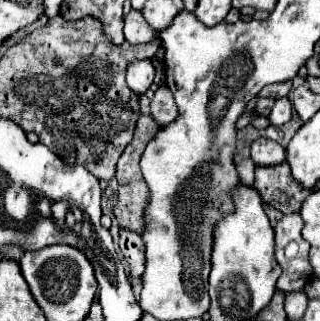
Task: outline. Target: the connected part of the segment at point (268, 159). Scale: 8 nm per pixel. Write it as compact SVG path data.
M265 136L257 138L251 144L251 160L257 166L273 166L285 160L285 148L279 146L275 140L269 140Z

